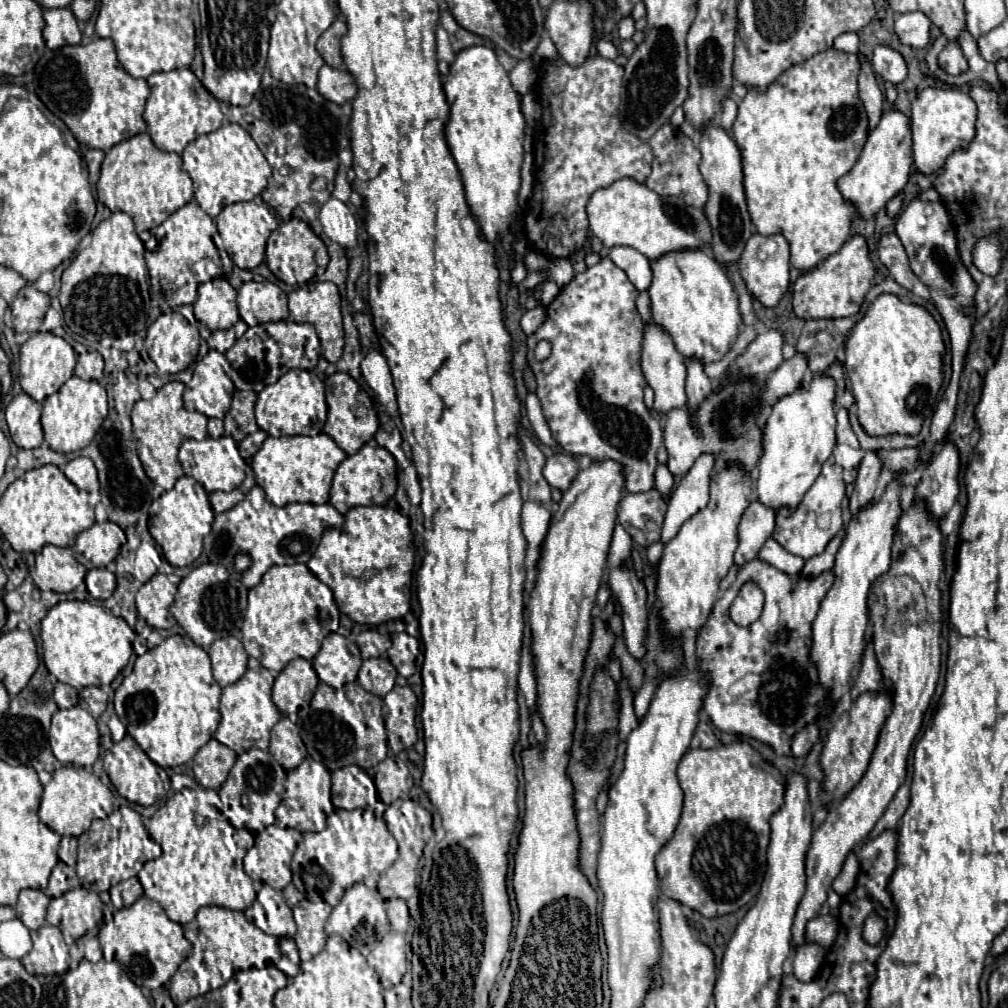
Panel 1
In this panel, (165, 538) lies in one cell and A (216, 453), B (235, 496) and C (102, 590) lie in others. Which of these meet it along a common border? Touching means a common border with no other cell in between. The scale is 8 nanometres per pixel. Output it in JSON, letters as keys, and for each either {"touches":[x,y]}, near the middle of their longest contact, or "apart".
{"A":{"touches":[198,482]},"B":{"touches":[210,504]},"C":"apart"}

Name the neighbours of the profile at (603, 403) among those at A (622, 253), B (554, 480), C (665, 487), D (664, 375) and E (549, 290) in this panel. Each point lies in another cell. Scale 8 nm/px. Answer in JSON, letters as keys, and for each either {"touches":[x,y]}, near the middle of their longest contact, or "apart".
{"A":{"touches":[624,272]},"B":{"touches":[570,455]},"C":{"touches":[654,475]},"D":{"touches":[640,357]},"E":{"touches":[554,298]}}

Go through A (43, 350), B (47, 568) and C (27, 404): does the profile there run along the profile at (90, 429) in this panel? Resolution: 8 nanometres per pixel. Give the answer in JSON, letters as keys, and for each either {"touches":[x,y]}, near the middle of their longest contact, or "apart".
{"A":{"touches":[58,389]},"B":"apart","C":{"touches":[41,424]}}

